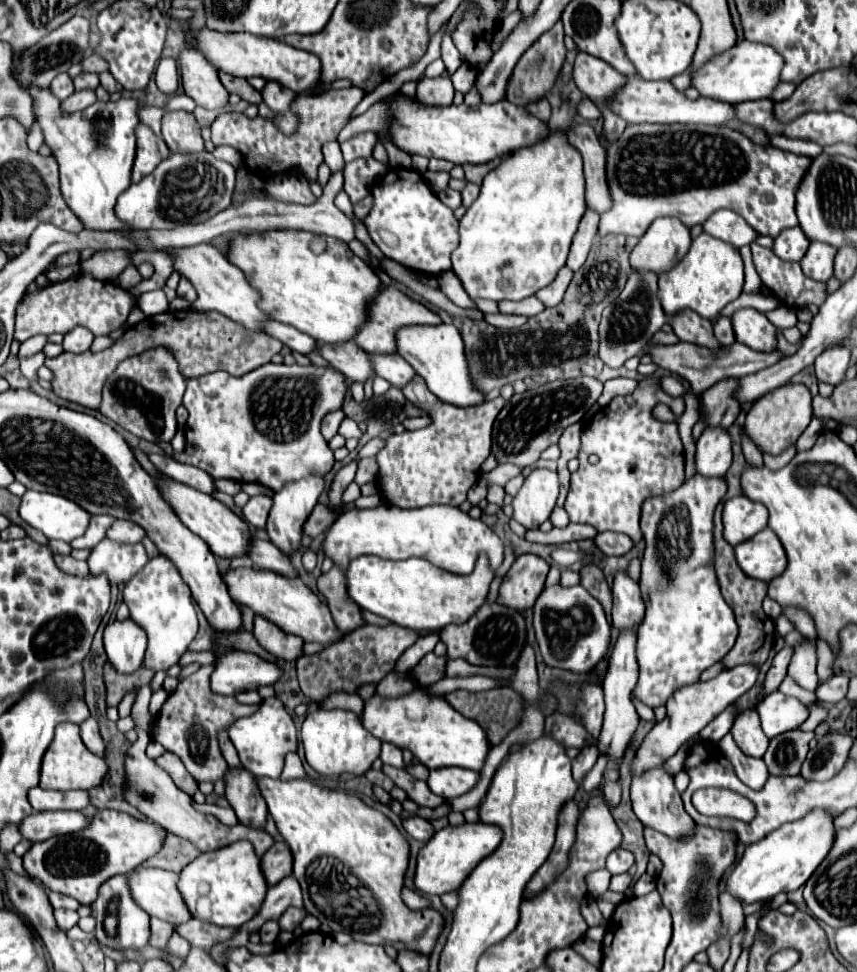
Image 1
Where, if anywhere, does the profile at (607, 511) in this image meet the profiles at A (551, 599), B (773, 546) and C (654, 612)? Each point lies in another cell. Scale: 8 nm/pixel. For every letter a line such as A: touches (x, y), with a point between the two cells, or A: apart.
A: apart
B: apart
C: touches (653, 496)

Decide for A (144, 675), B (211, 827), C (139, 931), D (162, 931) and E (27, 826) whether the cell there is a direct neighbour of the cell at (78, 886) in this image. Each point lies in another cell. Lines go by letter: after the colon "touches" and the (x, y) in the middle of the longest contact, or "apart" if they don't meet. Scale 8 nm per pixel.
A: apart
B: touches (156, 824)
C: touches (104, 881)
D: apart
E: touches (63, 834)

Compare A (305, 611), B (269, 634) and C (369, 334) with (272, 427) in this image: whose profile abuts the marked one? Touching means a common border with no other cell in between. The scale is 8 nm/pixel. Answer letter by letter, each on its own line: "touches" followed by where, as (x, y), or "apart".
A: apart
B: apart
C: apart

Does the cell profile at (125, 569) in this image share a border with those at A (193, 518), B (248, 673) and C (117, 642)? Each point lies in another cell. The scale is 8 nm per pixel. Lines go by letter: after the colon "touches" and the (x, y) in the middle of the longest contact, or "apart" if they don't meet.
A: apart
B: apart
C: apart

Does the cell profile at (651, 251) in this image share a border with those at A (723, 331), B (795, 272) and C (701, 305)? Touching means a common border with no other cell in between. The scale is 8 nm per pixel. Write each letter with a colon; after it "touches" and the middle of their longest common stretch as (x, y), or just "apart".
A: apart
B: apart
C: touches (679, 260)

